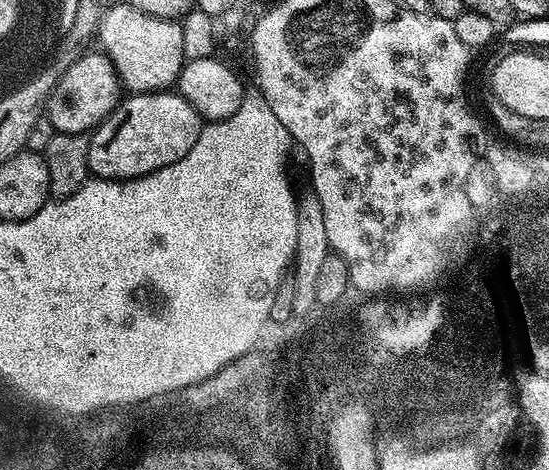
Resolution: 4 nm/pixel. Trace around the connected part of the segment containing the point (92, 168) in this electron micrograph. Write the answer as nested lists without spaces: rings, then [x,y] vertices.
[[[154,92],[151,94],[134,93],[118,101],[117,107],[109,113],[108,118],[92,131],[89,138],[89,173],[97,180],[128,182],[130,178],[142,178],[173,166],[195,144],[203,129],[201,115],[187,104],[187,100],[176,92]]]

